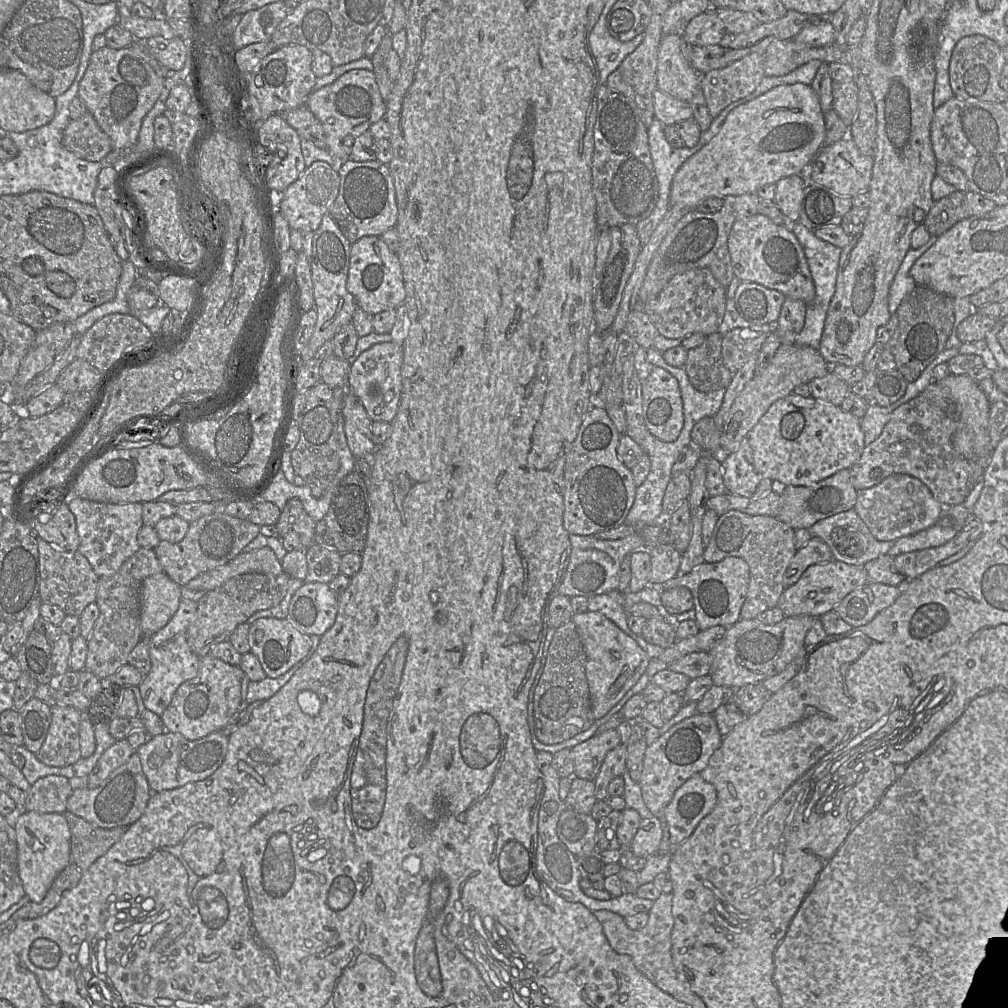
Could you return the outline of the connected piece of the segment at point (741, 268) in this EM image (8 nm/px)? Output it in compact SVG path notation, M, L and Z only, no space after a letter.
M760 213L738 217L729 237L728 251L733 272L744 282L754 282L777 290L784 296L810 304L815 298L815 285L802 246L789 225L777 225Z

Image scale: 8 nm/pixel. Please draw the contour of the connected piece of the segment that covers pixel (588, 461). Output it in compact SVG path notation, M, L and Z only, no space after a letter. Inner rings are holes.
M593 405L583 419L564 467L563 526L569 534L596 535L625 523L637 486L631 469L617 455L620 436L606 408Z

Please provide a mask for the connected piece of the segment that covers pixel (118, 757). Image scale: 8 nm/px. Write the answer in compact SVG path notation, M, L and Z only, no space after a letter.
M127 739L116 740L104 751L93 770L88 774L87 788L94 789L100 786L115 769L125 764L134 752L135 749Z

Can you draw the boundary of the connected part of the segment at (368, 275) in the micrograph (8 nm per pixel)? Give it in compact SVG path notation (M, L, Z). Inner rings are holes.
M364 236L351 244L347 290L353 295L357 308L376 315L404 305L406 290L399 257L379 236Z

